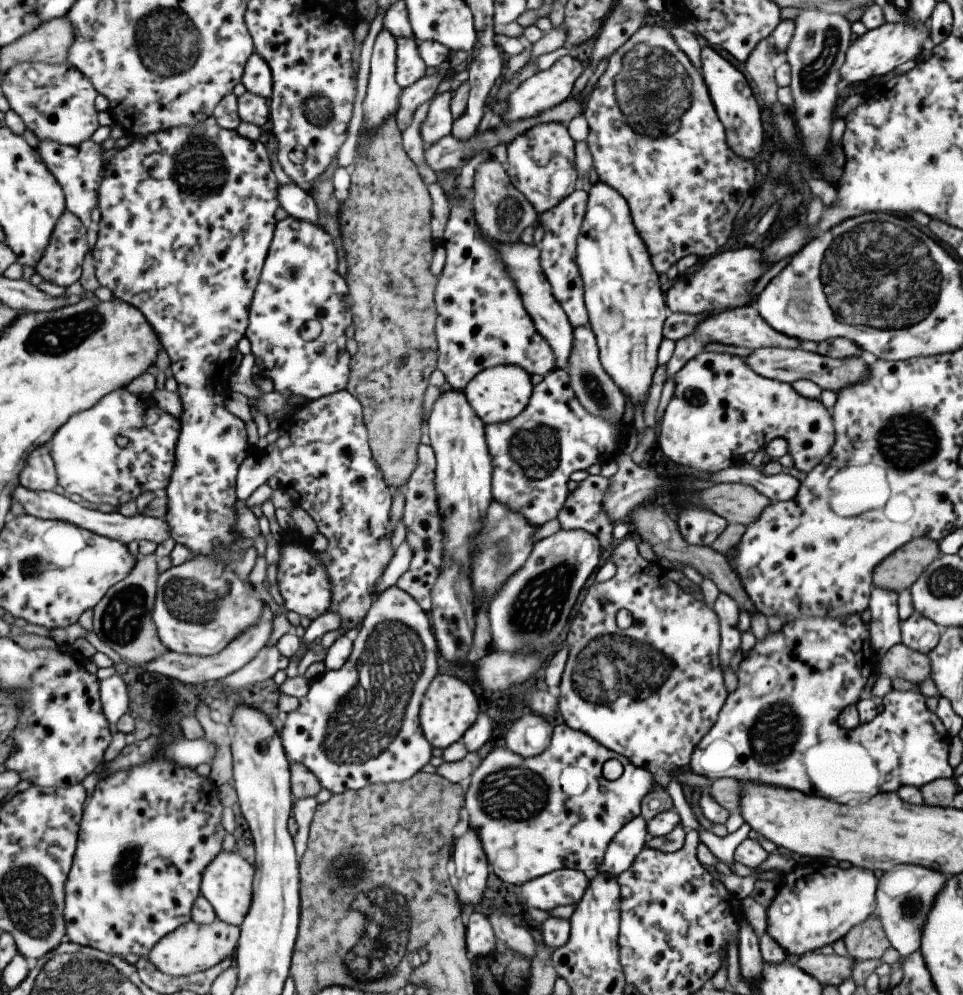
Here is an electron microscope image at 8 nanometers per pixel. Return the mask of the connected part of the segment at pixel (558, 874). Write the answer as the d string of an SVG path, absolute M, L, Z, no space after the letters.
M562 868L528 880L517 888L516 896L523 910L532 908L550 912L559 907L579 904L588 886L590 879L584 872Z

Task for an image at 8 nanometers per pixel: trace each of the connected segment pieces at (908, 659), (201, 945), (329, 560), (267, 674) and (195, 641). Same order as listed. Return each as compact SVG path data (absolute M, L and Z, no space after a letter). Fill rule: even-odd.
M902 643L892 646L880 658L878 668L883 677L903 678L918 686L931 676L931 663L927 656Z
M216 918L212 924L196 924L188 922L170 932L164 938L160 938L154 948L147 955L148 960L158 968L162 974L168 977L188 977L200 972L208 971L210 968L220 964L224 960L235 955L239 938L239 928L227 924Z
M340 390L294 407L281 419L277 430L280 436L274 444L266 448L251 449L242 462L237 473L237 499L239 503L246 501L259 486L276 477L278 485L289 492L293 504L302 507L312 517L318 533L328 540L327 549L316 552L332 584L332 601L327 612L340 616L340 628L346 628L346 632L358 629L372 604L380 598L381 592L374 592L376 582L380 580L396 552L396 548L392 546L393 531L390 528L393 492L384 482L384 476L370 451L362 406L348 390Z
M265 646L258 652L256 658L252 658L242 669L224 676L224 682L226 686L244 688L273 678L279 670L284 671L288 668L289 664L290 658L282 656L276 646Z
M198 556L187 560L180 566L174 566L170 570L166 570L163 574L159 574L157 581L157 592L154 608L152 608L152 622L156 626L158 638L160 638L164 648L167 651L176 653L185 653L200 657L208 657L221 652L234 640L242 630L248 630L250 626L254 626L260 620L260 612L264 610L264 603L256 590L250 584L249 580L240 580L236 578L236 574L229 568L230 580L224 578L220 573L222 568L214 562L206 558L206 556ZM238 580L238 586L232 588L228 582Z

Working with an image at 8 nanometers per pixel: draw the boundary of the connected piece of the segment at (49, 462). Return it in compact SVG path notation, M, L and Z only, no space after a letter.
M48 445L30 452L26 466L20 474L19 484L32 492L48 492L56 488L57 474Z

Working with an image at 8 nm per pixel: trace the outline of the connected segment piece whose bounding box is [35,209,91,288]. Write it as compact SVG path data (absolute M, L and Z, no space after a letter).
M66 209L56 222L44 256L36 264L36 273L42 276L44 281L64 288L80 281L83 256L91 252L87 242L87 230L88 228Z

